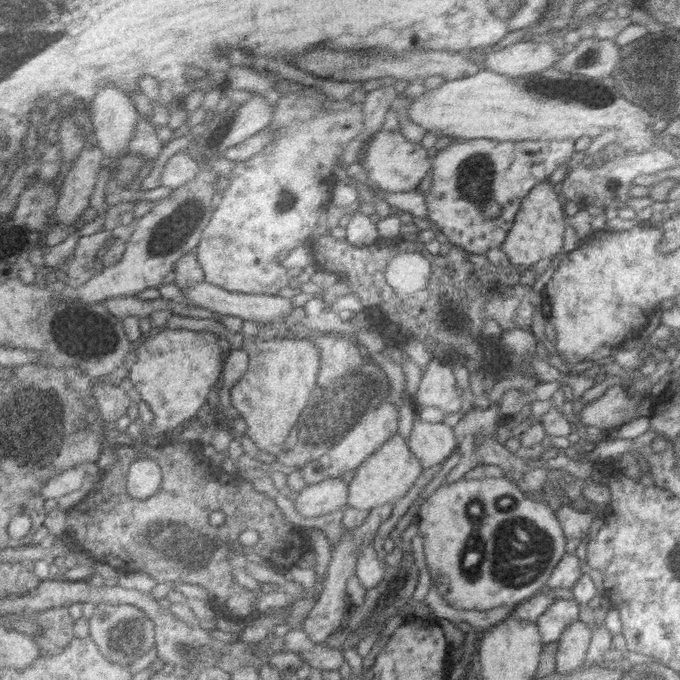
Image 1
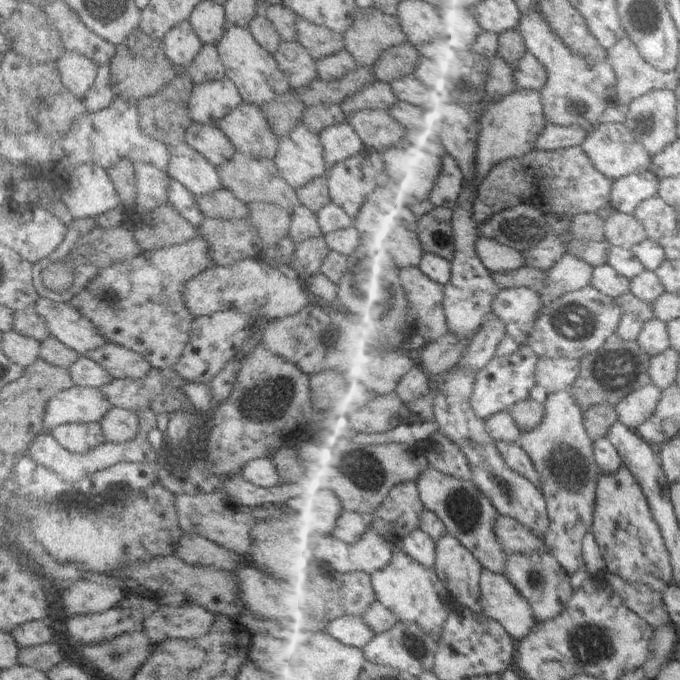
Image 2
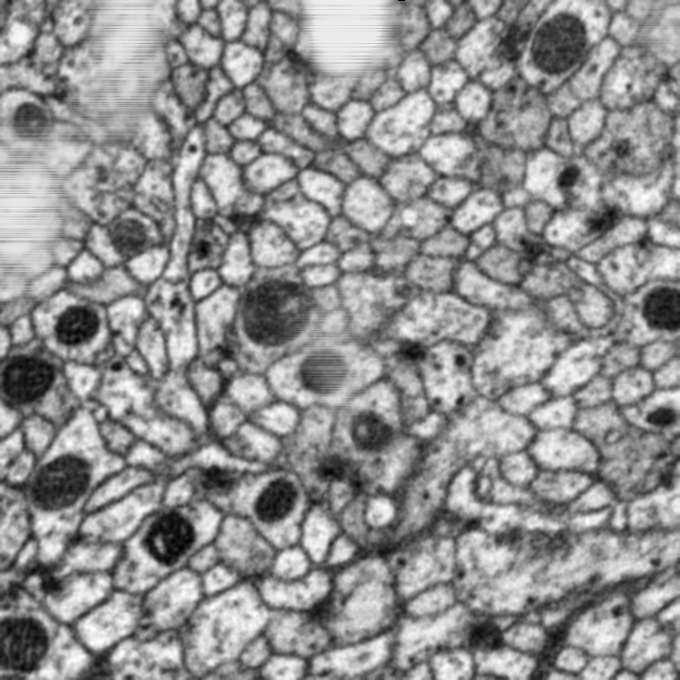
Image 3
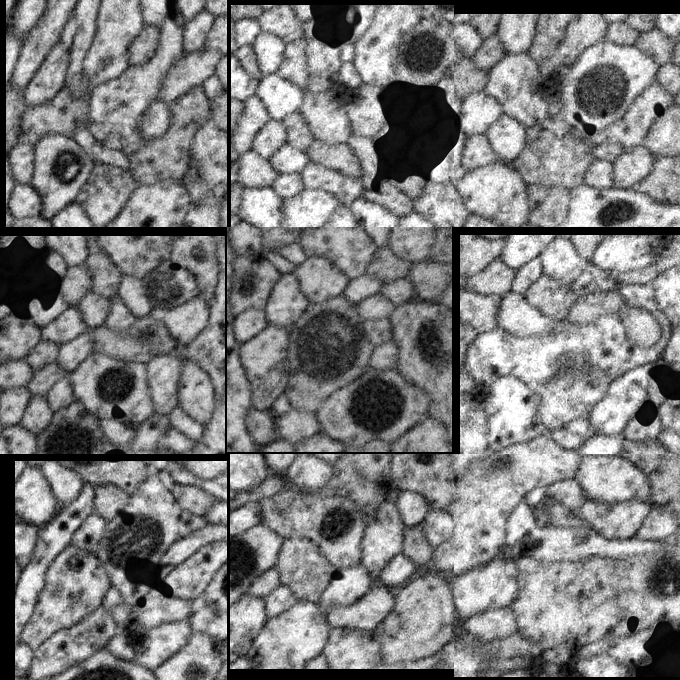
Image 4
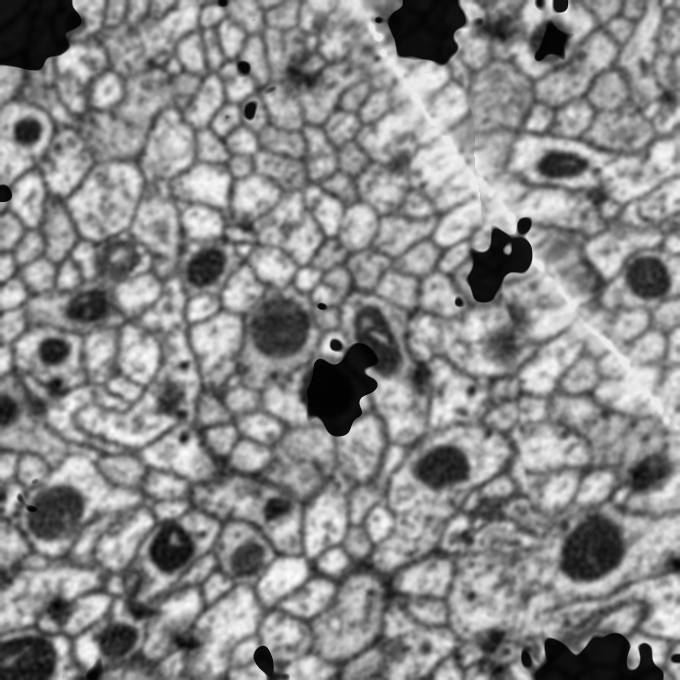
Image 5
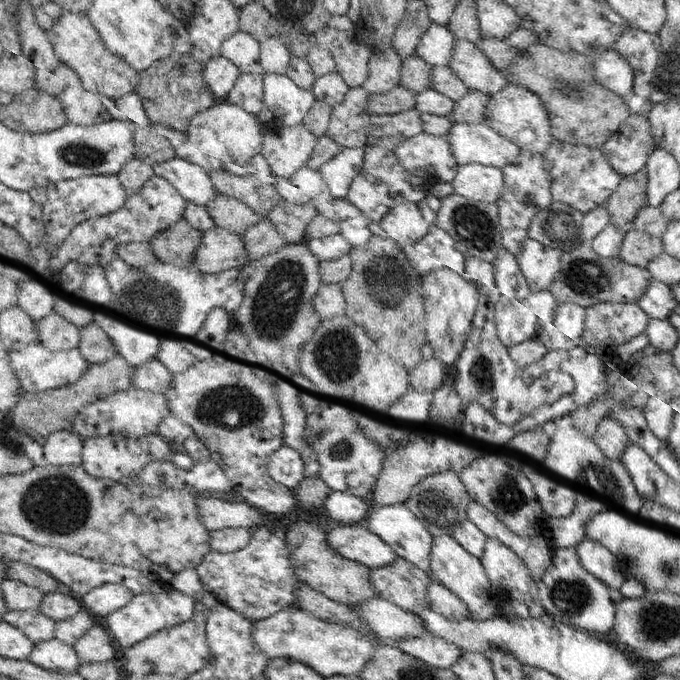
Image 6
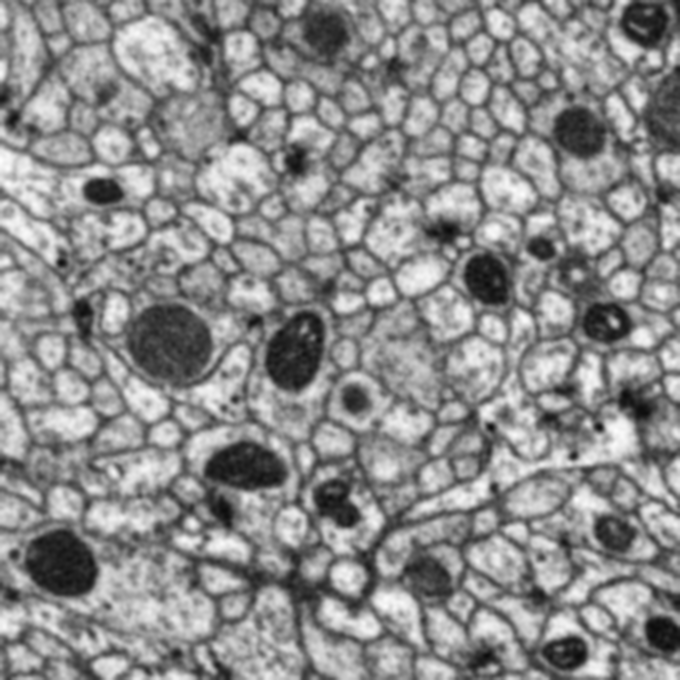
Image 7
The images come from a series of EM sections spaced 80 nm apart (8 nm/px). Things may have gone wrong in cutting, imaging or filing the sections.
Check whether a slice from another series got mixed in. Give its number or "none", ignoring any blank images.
1

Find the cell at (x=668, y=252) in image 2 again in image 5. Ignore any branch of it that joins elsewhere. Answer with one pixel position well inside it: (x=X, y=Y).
(x=4, y=233)

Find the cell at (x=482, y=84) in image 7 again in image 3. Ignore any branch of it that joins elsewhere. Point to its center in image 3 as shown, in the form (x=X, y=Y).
(x=242, y=64)

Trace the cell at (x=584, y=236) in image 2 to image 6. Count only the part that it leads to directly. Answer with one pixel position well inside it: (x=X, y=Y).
(x=626, y=201)

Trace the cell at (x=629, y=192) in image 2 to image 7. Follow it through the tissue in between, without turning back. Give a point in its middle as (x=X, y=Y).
(x=672, y=228)

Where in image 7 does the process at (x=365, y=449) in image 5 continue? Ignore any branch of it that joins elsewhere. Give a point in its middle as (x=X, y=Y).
(x=331, y=443)

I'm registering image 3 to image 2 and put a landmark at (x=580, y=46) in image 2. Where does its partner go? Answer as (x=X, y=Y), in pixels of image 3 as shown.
(x=93, y=46)

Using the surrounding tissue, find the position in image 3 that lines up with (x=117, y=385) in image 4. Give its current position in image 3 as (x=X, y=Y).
(x=75, y=325)

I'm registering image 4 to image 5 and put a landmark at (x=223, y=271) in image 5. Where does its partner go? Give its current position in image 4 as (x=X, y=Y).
(x=264, y=288)

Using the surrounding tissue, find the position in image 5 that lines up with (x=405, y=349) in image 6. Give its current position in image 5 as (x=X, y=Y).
(x=259, y=378)

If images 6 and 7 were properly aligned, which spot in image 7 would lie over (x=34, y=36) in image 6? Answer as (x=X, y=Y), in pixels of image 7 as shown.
(x=46, y=65)

